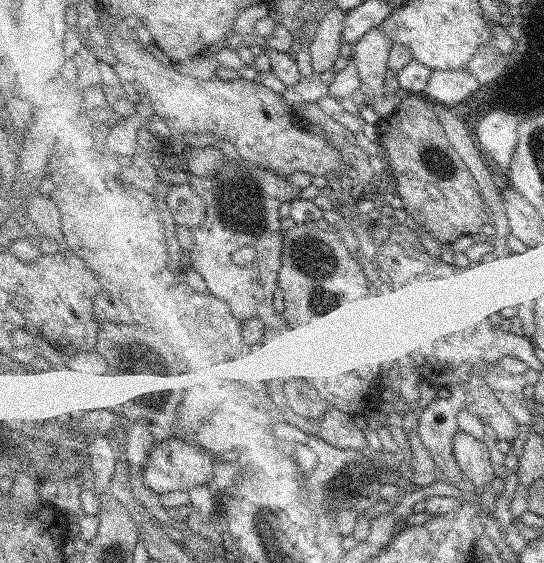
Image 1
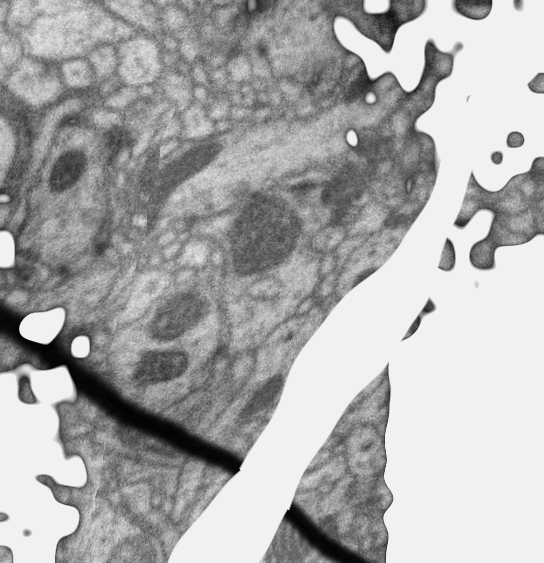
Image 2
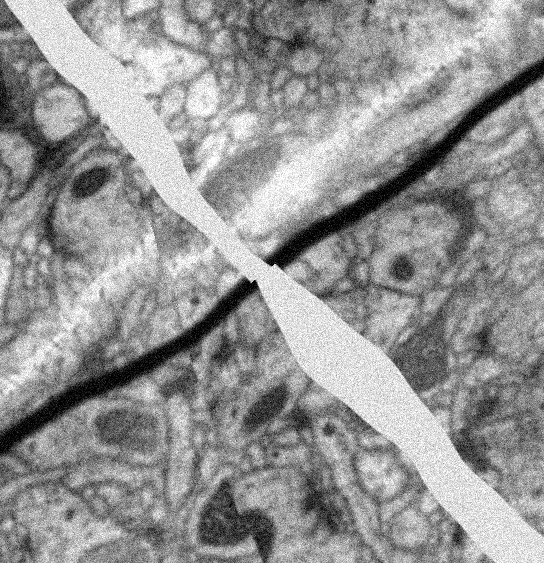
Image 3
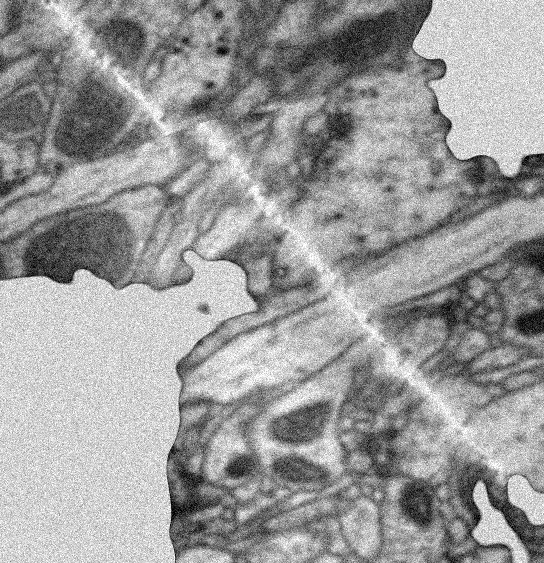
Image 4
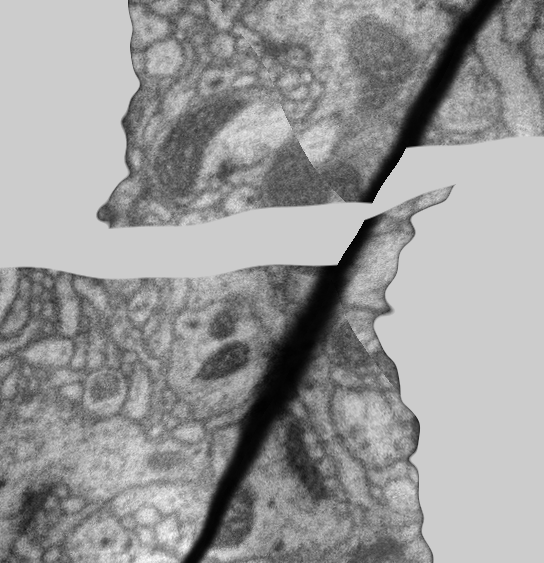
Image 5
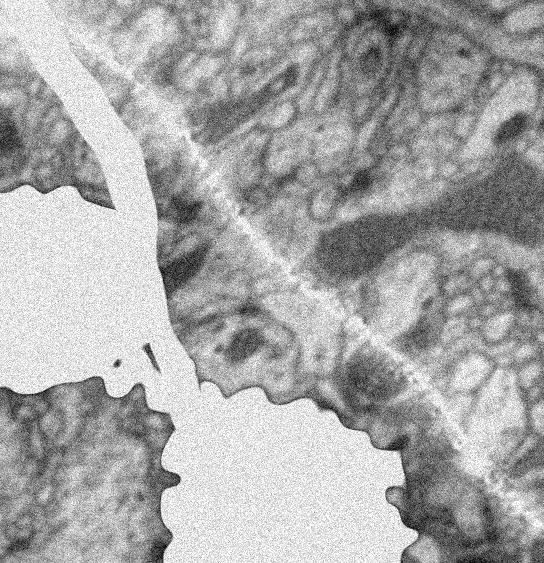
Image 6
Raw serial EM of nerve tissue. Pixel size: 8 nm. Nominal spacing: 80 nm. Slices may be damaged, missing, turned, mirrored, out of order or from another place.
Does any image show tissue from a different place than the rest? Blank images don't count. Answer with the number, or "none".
4

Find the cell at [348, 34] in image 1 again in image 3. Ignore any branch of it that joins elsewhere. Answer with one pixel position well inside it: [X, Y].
[174, 26]

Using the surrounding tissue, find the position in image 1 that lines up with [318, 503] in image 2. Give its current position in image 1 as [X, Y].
[232, 472]

